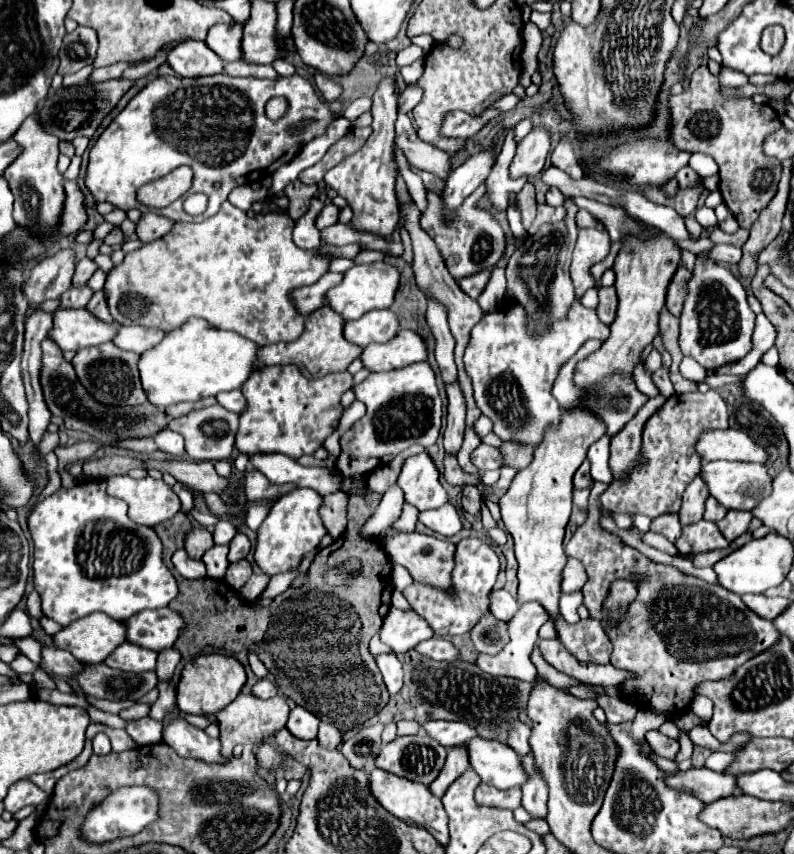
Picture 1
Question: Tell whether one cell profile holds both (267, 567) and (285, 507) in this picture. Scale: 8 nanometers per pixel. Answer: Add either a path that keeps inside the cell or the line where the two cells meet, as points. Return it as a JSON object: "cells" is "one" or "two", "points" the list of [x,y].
{"cells":"one","points":[[287,549],[276,526]]}

